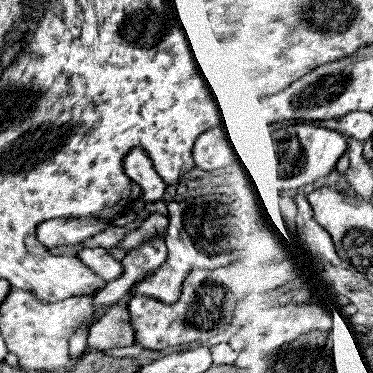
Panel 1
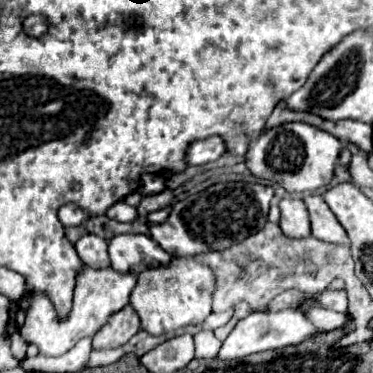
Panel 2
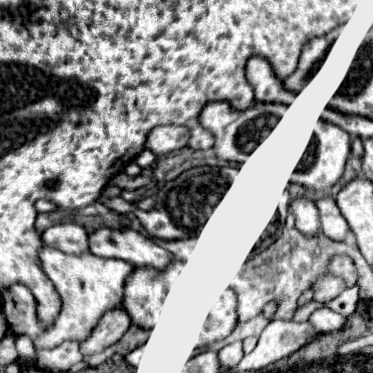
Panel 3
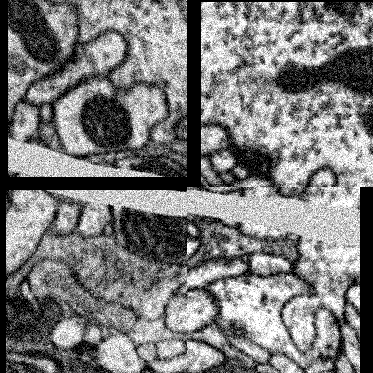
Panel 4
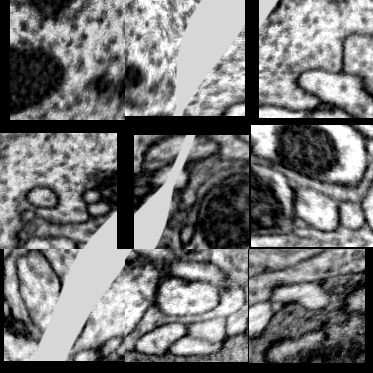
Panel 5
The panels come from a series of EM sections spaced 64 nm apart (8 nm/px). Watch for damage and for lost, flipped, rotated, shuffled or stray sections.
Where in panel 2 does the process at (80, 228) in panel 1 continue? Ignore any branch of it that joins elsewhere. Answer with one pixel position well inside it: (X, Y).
(70, 216)

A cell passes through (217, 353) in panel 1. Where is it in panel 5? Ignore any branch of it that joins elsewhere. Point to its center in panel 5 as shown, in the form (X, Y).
(214, 330)

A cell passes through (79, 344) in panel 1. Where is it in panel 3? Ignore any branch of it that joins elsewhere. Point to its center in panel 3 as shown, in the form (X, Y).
(69, 354)

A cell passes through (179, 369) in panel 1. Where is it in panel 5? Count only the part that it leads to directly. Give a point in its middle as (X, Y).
(155, 344)

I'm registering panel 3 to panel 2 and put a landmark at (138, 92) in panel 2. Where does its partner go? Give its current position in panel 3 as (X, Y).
(119, 86)

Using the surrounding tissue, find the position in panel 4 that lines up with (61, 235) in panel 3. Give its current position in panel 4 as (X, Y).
(269, 261)

